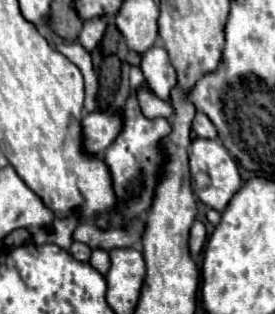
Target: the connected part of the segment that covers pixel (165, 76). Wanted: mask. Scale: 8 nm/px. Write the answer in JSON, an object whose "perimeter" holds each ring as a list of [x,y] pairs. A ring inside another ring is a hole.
{"perimeter":[[[160,45],[150,47],[146,53],[142,53],[140,67],[144,71],[146,85],[150,87],[150,91],[158,99],[170,103],[170,93],[176,85],[176,73],[174,73],[174,67],[170,65],[170,57],[166,49]]]}

